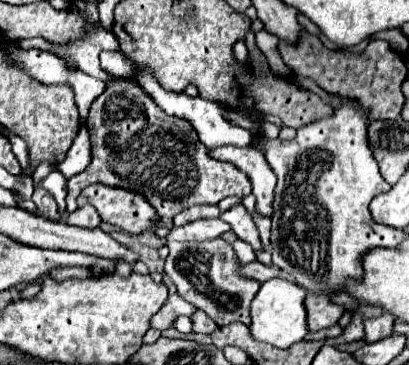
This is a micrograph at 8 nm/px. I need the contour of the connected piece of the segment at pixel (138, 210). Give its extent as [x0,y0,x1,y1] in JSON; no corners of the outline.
[78,184,154,234]

